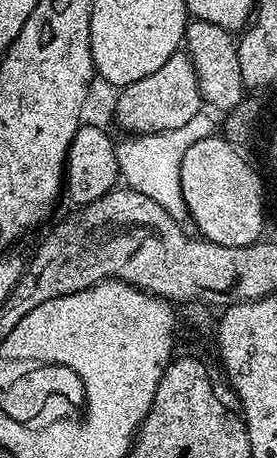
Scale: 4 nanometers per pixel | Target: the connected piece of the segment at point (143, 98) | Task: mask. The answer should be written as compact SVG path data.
M187 52L170 56L162 68L150 72L150 76L142 76L142 80L134 80L134 84L123 87L117 94L120 95L116 98L116 114L132 129L129 131L136 134L170 132L174 128L182 128L182 124L190 124L190 120L202 112L196 63Z

